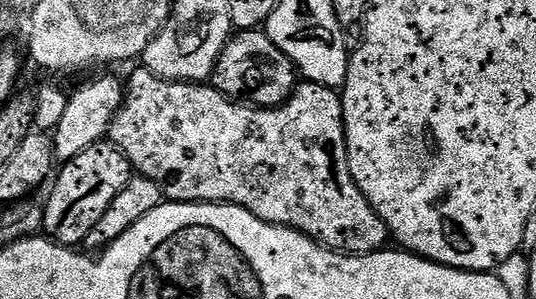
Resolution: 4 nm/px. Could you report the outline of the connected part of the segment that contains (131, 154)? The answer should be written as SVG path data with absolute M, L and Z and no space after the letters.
M146 69L138 70L132 73L131 80L129 78L126 80L123 103L111 121L109 139L115 146L123 150L125 157L138 174L157 181L157 185L163 190L164 200L172 203L230 203L232 207L240 207L253 213L253 217L257 217L261 221L272 223L278 227L293 227L323 247L348 255L371 255L388 246L389 232L385 221L381 221L381 217L377 217L373 205L369 205L369 201L361 193L361 189L357 189L357 181L353 181L353 173L349 169L347 138L343 124L343 101L336 88L303 81L296 86L295 91L287 98L282 107L256 107L249 103L230 99L228 95L221 94L219 90L207 83L178 83L175 79L157 77L152 71Z

